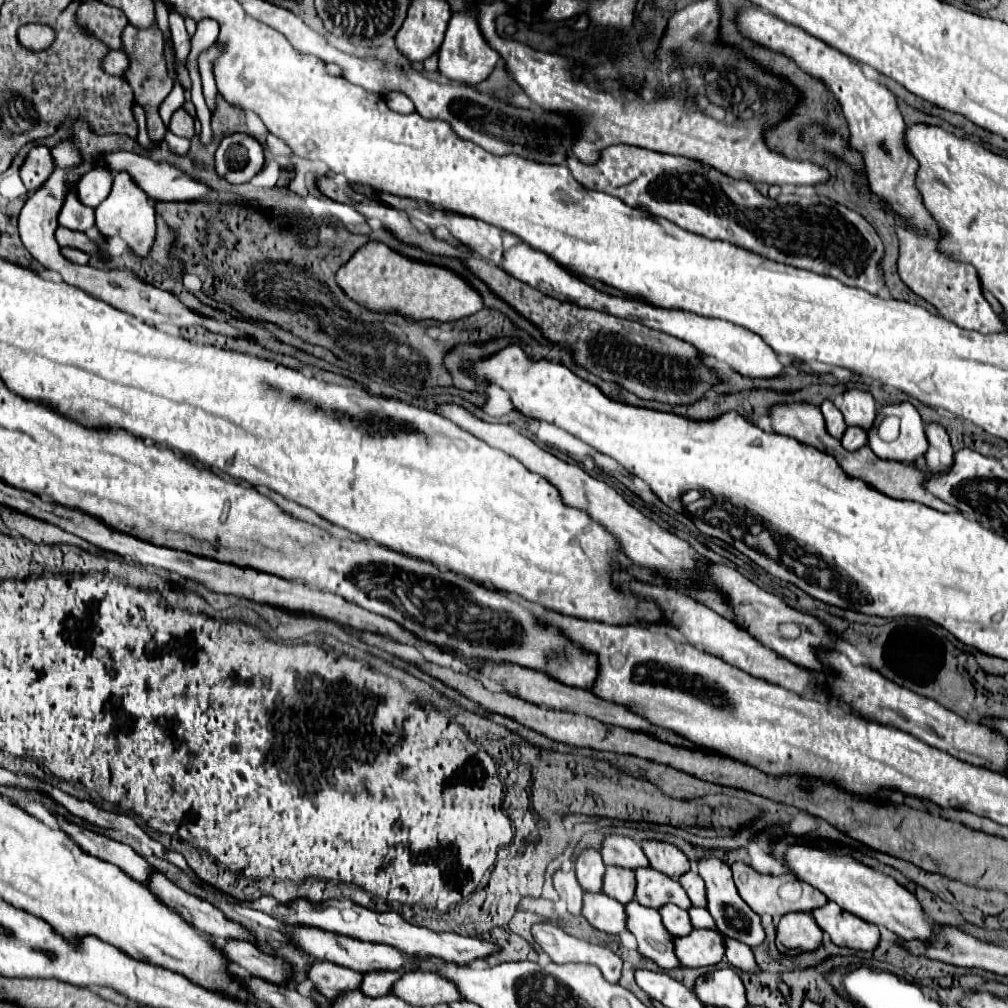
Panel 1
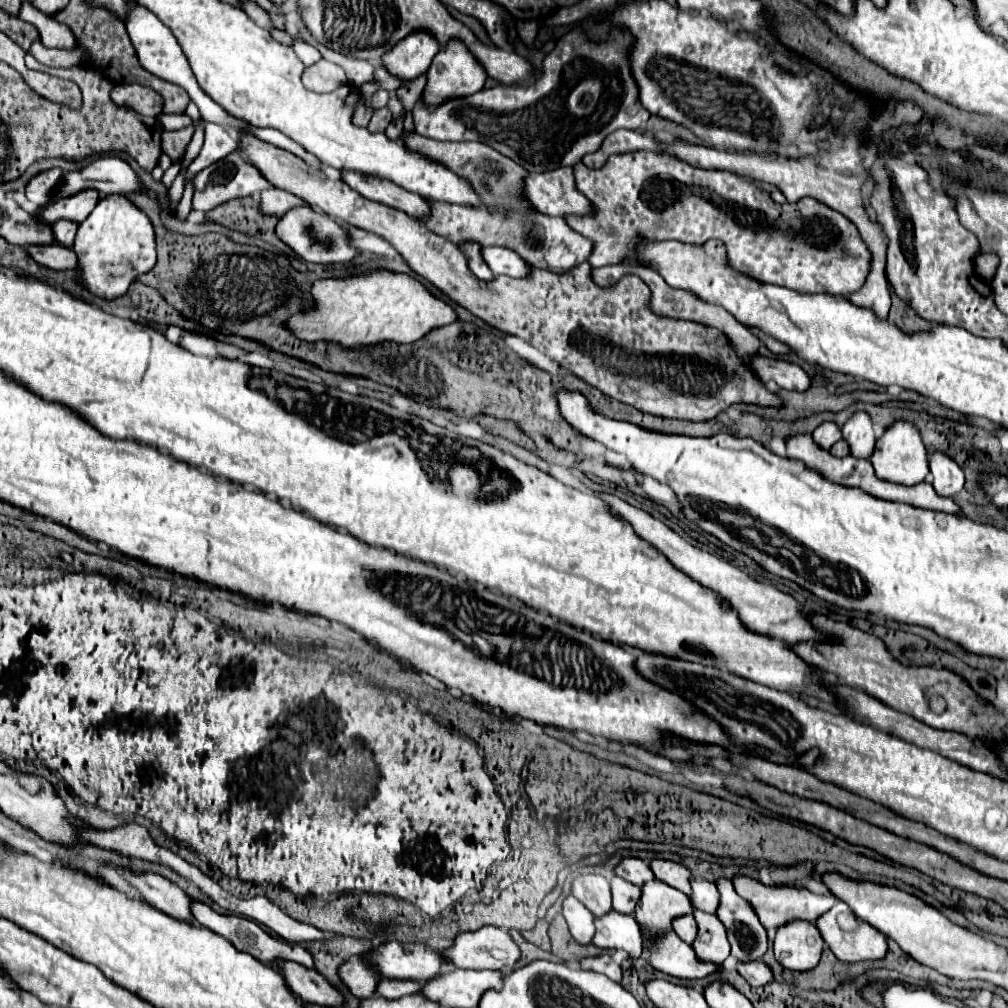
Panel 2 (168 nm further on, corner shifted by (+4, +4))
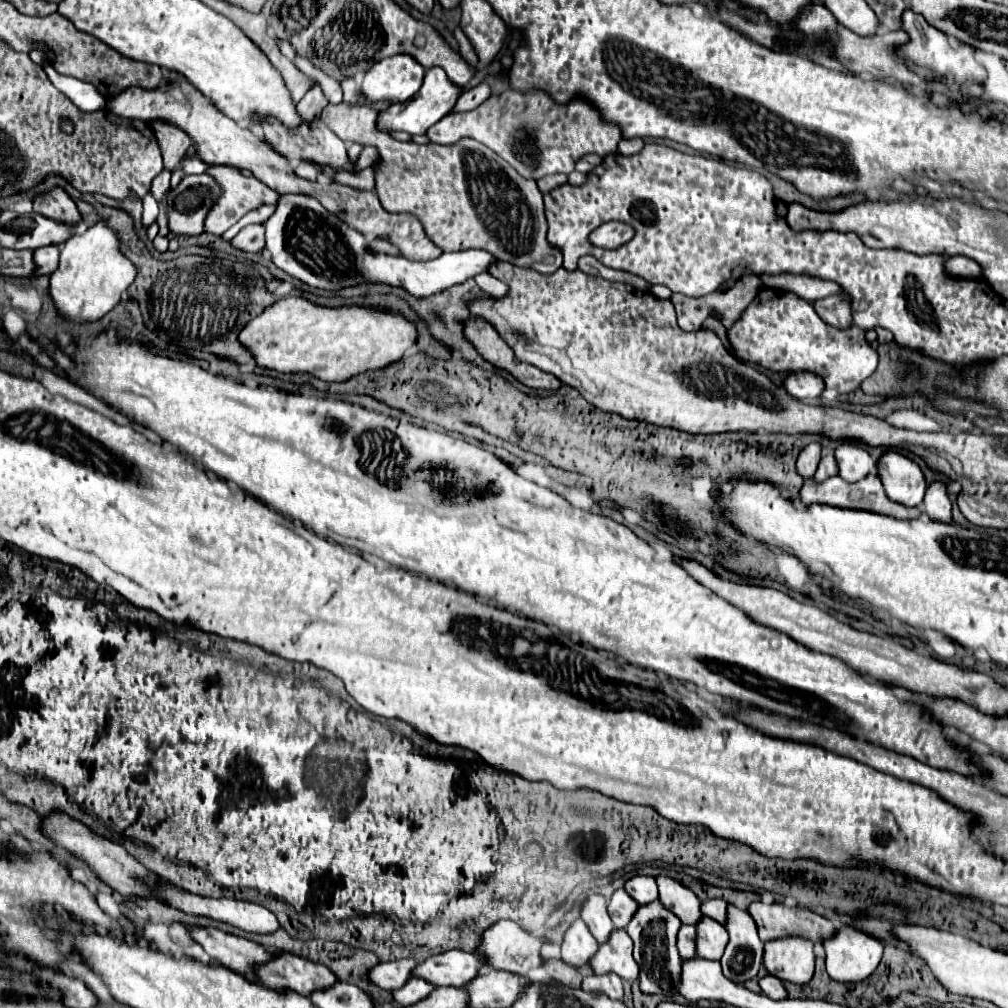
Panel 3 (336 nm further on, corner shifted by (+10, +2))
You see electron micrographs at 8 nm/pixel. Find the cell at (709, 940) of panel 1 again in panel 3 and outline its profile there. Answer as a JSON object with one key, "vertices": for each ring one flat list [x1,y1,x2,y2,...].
{"vertices":[[701,918,697,922,697,956,707,960,721,960,721,954,727,946,727,930,723,924,715,922,713,918]]}

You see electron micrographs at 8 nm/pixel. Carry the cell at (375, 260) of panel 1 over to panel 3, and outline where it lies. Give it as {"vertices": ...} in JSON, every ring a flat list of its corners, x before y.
{"vertices":[[287,296,275,302,261,316,253,318,249,326,245,326,245,330,241,330,241,342,249,346,259,366,277,372,311,372,325,382,343,382,345,378,351,378,365,370,377,370,395,360,401,360,401,356,417,344,417,336,417,326,401,312,375,306,327,308,313,304,311,300,301,296]]}

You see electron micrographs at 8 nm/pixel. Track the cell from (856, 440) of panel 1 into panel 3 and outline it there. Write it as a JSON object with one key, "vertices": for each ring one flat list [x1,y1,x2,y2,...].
{"vertices":[[825,454,825,456,821,458,821,462,819,462,817,472,815,472,815,480,817,480,817,482,823,482,825,478,829,478,829,476,833,476,833,474,837,474,835,456,833,456,833,454]]}

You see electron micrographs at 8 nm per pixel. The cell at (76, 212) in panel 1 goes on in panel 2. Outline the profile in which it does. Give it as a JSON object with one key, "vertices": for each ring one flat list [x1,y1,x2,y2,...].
{"vertices":[[59,220,53,224,53,240,59,246,73,246,75,232,77,232,77,224,69,220]]}

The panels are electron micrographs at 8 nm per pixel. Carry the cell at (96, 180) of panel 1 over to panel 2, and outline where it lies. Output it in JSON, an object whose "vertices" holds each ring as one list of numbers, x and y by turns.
{"vertices":[[85,190,85,192,79,192,75,196,69,196,51,204,47,212,33,212,33,216,41,224,55,224,55,220,71,220,75,224,81,224,93,212,97,202,99,202,99,192]]}

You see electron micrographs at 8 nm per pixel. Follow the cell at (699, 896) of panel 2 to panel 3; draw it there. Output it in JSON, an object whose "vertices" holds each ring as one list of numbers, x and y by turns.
{"vertices":[[721,898,705,900,701,904,701,912,703,912,703,916,709,916,709,918,713,918,713,920,723,924,725,922,725,914,727,914,727,902,721,900]]}

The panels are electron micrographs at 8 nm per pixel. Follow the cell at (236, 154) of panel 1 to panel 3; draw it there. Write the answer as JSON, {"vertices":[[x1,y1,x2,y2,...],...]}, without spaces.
{"vertices":[[193,174,193,176,183,176,177,188,171,190,169,194,169,230,177,236,181,234,201,234,205,228,205,218,209,210,213,208,213,202,221,198,221,186,211,174]]}

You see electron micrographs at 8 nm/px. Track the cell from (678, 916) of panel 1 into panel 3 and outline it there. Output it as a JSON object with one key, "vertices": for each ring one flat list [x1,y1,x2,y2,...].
{"vertices":[[683,924,677,934,677,948,681,958,693,958,695,956,695,926]]}

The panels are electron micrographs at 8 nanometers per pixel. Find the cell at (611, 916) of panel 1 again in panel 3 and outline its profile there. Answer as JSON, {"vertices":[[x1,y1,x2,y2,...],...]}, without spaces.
{"vertices":[[613,930,609,940,599,944,599,950,591,958,595,974,615,972,625,980,635,980,639,976,639,966,633,960,633,940,625,930]]}

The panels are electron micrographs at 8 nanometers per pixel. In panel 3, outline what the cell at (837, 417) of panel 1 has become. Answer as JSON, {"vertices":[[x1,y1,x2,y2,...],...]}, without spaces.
{"vertices":[[813,442,809,446,805,446,801,452,799,452,799,458,797,458,797,470,803,478,809,478,815,474,817,470,817,464,819,464,819,458,821,458,821,444,819,442]]}

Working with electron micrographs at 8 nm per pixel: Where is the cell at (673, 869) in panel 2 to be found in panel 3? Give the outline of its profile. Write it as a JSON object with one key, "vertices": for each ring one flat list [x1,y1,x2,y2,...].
{"vertices":[[657,876,655,882,659,886,659,898,665,908,669,908,673,914,677,914,683,924,699,922,701,900,697,898,697,894,693,890,689,890,685,884,681,884,679,880,669,878,669,876]]}

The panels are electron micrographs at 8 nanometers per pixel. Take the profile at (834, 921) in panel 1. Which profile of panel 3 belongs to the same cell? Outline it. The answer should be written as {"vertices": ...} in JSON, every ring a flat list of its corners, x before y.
{"vertices":[[839,928,833,936,823,940,827,952,827,974,839,982,859,982,873,974,881,962,883,944,853,928]]}

